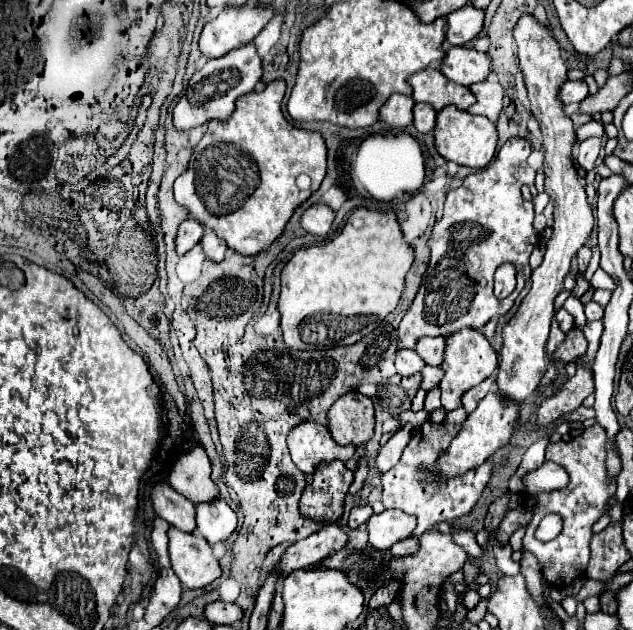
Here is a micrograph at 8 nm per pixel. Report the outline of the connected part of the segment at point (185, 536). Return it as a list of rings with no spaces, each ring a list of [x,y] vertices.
[[[170,526],[168,538],[172,568],[186,588],[204,588],[220,578],[222,570],[218,566],[218,560],[214,558],[210,544],[202,536]]]

